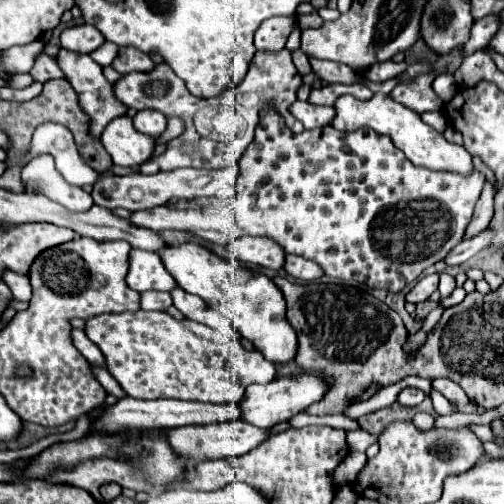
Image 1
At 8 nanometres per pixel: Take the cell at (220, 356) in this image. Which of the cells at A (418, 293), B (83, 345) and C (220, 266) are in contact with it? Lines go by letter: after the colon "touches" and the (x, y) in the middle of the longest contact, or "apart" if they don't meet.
A: apart
B: touches (98, 347)
C: touches (264, 356)

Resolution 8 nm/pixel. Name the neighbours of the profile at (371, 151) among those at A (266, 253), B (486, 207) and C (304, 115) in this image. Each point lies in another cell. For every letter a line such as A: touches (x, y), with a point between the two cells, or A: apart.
A: touches (264, 237)
B: touches (474, 209)
C: touches (317, 127)

